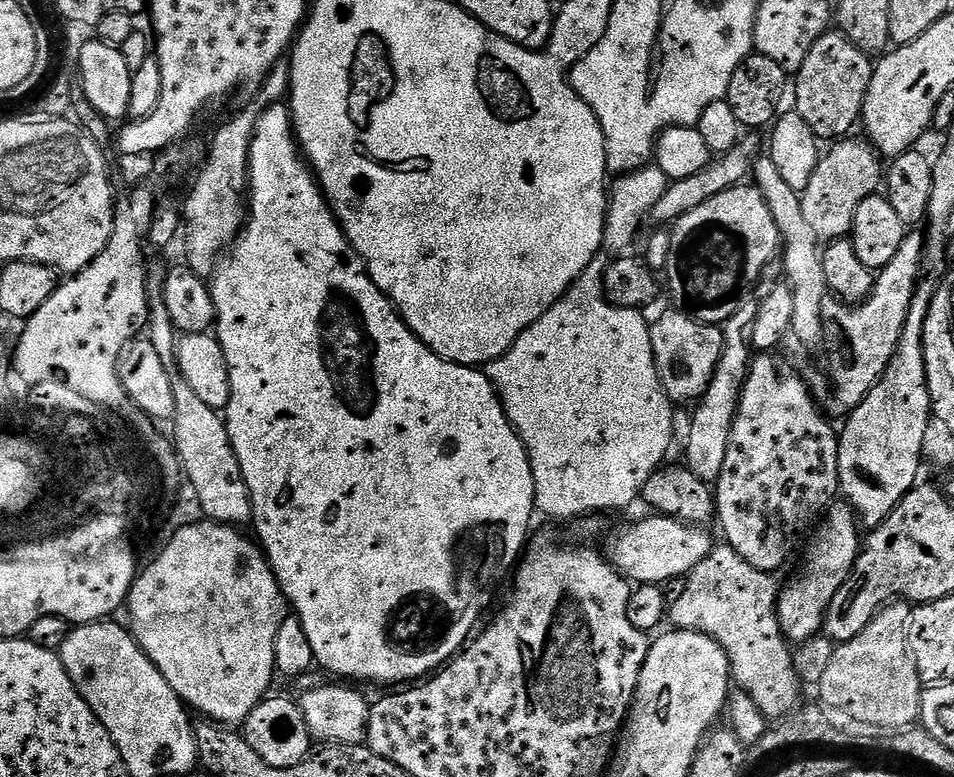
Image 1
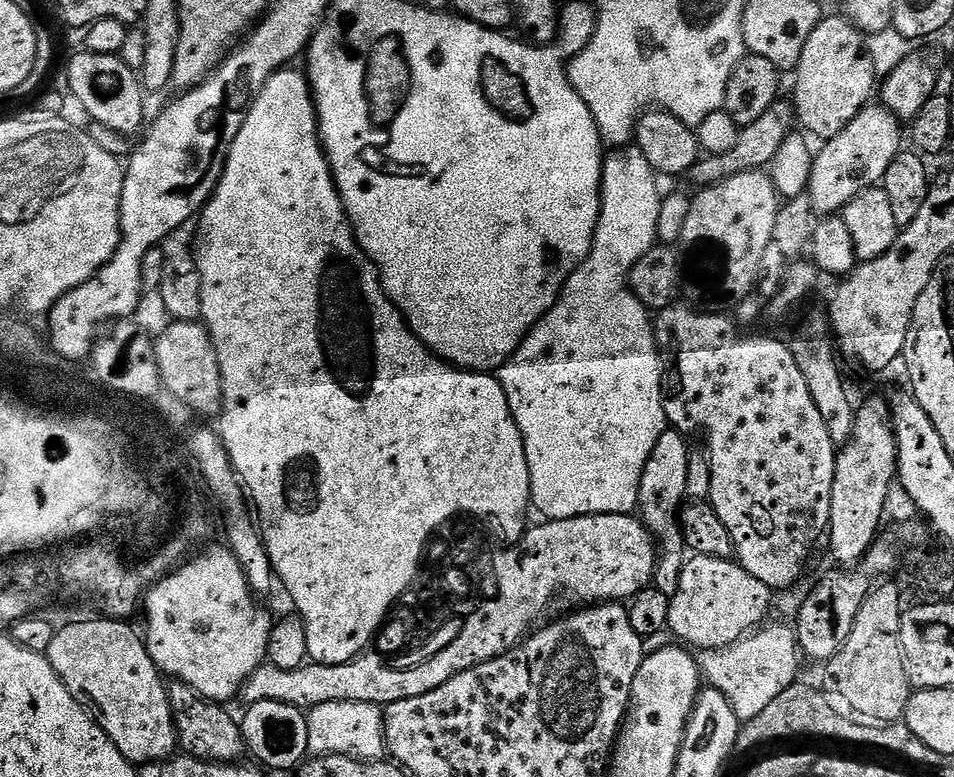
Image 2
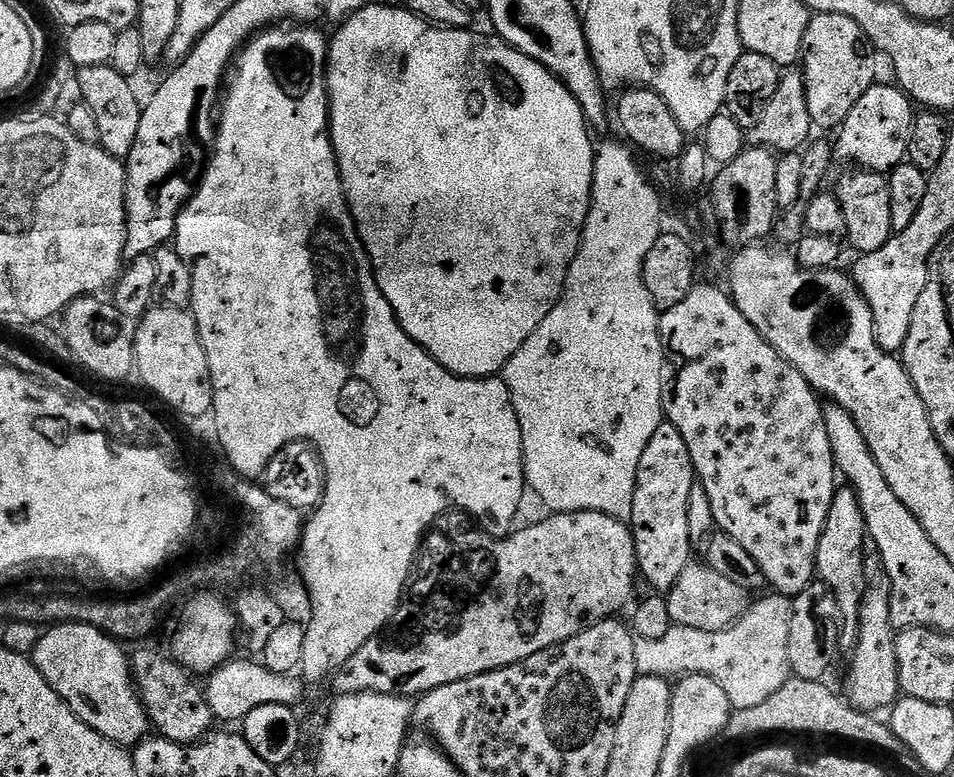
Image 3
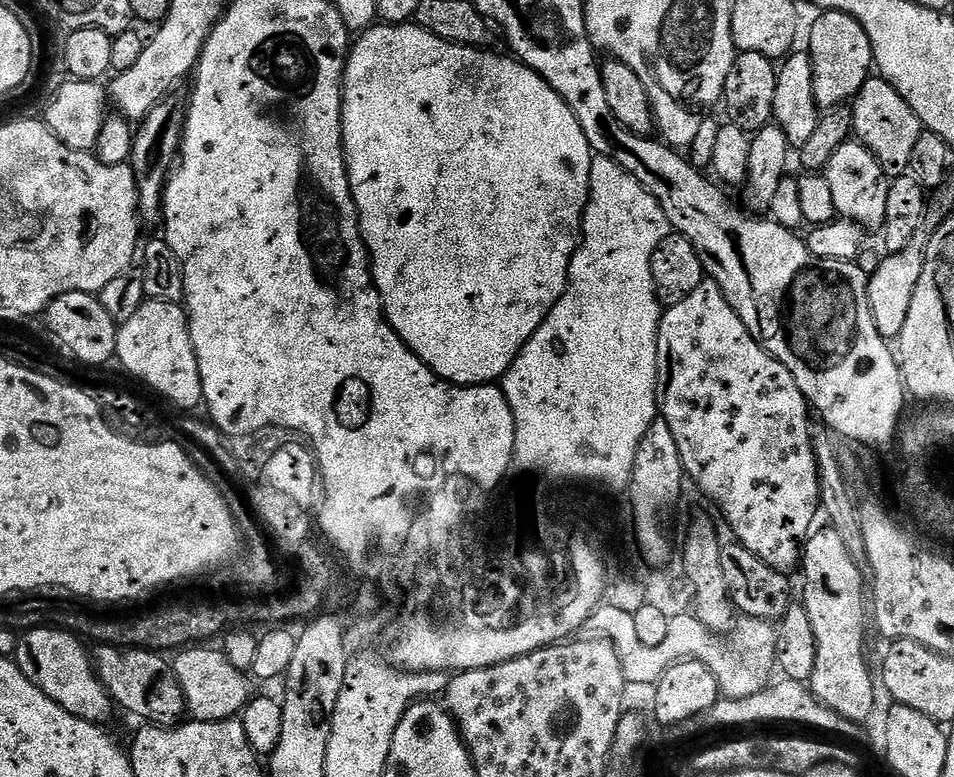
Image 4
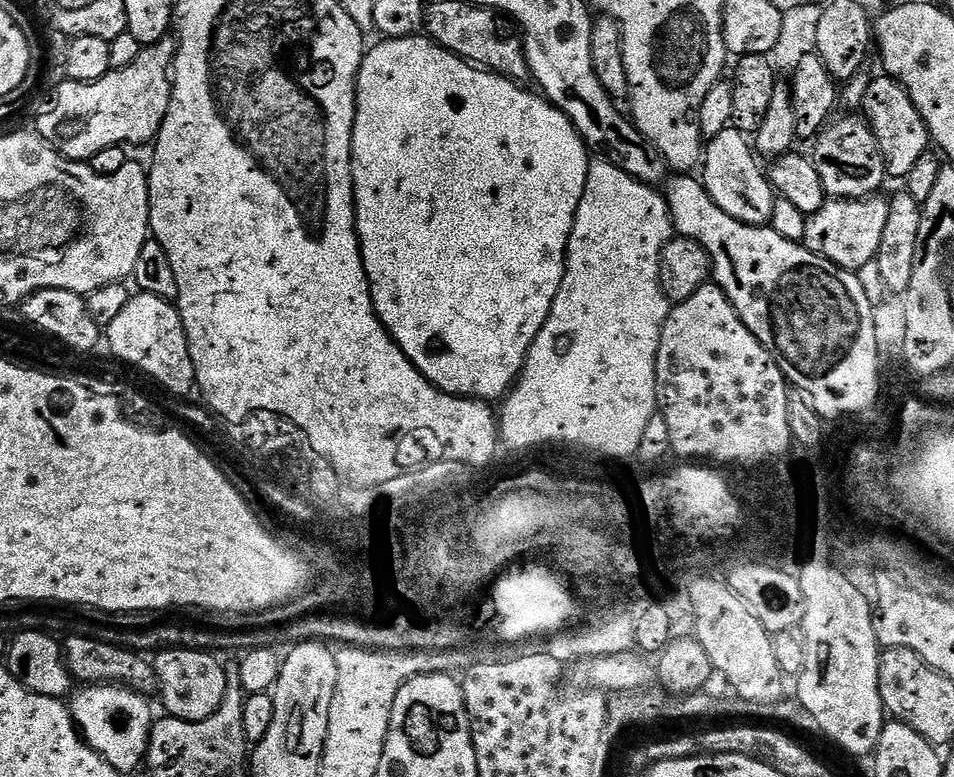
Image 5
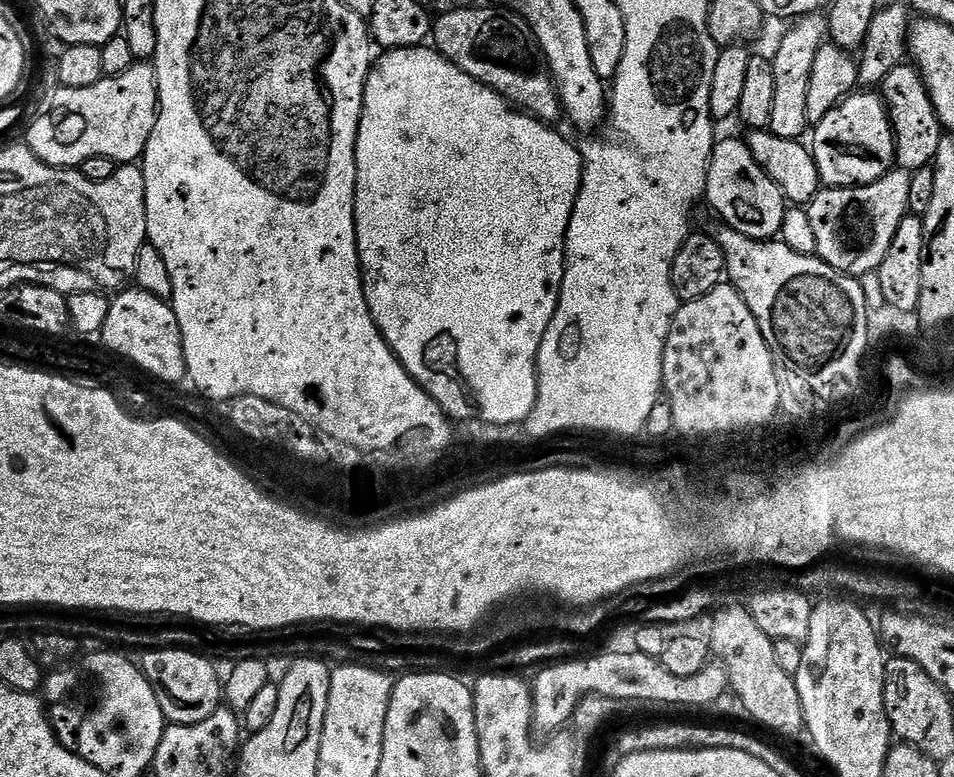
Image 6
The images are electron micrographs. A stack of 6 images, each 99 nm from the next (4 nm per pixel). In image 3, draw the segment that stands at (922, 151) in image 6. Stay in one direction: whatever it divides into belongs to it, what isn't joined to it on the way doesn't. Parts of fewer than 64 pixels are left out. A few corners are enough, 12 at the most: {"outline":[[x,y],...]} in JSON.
{"outline":[[873,84],[850,110],[834,152],[887,174],[905,163],[914,104]]}

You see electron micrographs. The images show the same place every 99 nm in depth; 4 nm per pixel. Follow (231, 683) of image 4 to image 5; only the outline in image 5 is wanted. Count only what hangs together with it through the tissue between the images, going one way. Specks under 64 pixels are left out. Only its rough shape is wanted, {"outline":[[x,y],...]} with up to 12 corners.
{"outline":[[211,651],[155,653],[158,697],[171,719],[222,706],[223,663]]}

